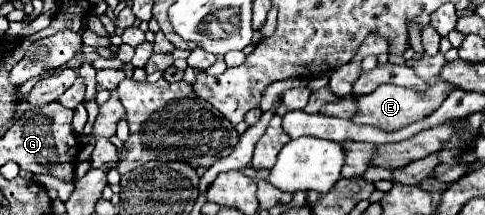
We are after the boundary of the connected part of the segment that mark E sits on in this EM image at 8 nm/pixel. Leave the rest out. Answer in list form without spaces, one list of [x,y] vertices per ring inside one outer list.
[[[439,76],[435,78],[435,84],[427,90],[427,94],[419,94],[419,92],[415,92],[411,88],[383,84],[371,94],[355,96],[357,98],[357,112],[355,112],[355,116],[351,120],[357,122],[357,124],[369,124],[369,126],[381,128],[385,132],[393,132],[393,130],[409,126],[409,124],[413,124],[417,120],[423,120],[425,116],[435,112],[437,106],[449,96],[451,90],[453,90],[453,86],[449,82],[443,82]]]

